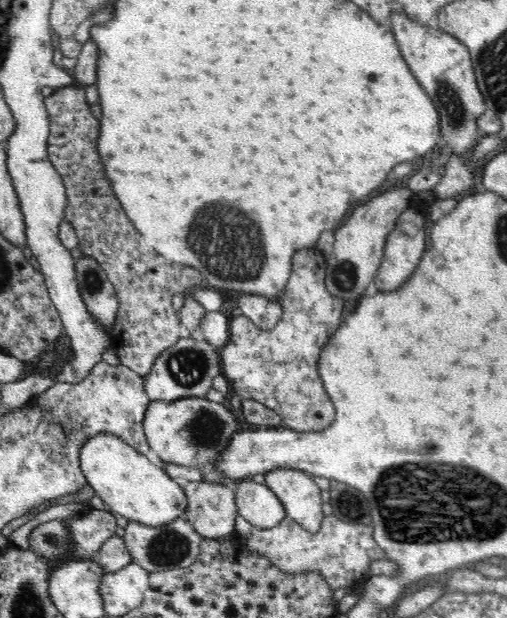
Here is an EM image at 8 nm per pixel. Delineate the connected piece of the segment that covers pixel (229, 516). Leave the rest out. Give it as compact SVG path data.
M190 481L183 489L188 499L185 518L200 536L222 539L236 535L238 511L232 489L206 481Z

